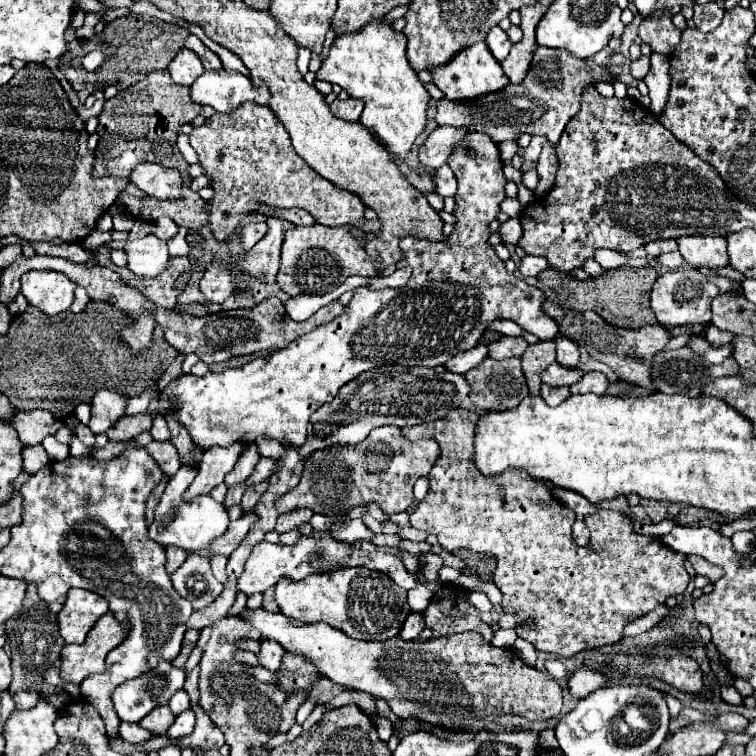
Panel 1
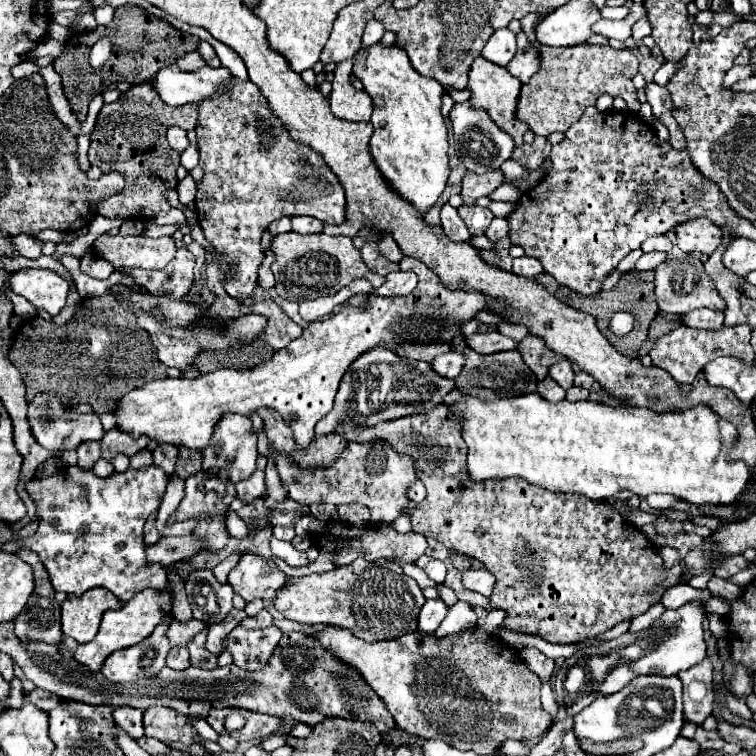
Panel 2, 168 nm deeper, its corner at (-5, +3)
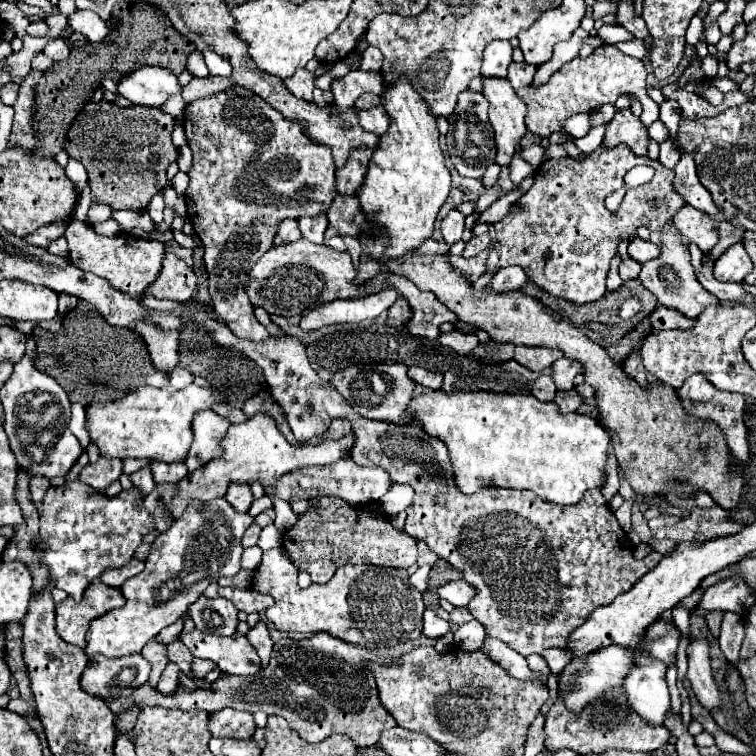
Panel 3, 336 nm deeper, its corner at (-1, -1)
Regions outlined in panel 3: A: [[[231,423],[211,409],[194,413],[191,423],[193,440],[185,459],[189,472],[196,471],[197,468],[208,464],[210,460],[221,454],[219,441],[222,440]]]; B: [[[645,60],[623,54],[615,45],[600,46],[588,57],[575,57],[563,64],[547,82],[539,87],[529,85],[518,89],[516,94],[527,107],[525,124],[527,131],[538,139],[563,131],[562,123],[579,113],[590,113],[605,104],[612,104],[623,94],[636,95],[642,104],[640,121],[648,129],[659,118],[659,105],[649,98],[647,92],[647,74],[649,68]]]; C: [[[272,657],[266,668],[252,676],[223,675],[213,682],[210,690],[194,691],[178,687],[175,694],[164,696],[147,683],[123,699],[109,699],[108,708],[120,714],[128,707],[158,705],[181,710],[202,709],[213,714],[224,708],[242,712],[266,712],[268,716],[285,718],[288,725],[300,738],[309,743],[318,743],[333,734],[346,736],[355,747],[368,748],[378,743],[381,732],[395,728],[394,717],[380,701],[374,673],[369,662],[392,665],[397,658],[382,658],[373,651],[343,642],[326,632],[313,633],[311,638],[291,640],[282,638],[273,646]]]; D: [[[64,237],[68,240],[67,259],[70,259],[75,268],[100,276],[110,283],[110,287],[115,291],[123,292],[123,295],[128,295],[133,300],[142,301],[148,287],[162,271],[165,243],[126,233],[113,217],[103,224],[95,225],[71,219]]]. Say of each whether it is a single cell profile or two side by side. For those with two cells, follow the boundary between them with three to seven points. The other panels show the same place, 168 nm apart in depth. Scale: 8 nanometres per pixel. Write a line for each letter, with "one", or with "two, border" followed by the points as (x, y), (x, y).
A: one
B: one
C: one
D: two, border (92, 225), (91, 227), (97, 233), (110, 237), (122, 231)

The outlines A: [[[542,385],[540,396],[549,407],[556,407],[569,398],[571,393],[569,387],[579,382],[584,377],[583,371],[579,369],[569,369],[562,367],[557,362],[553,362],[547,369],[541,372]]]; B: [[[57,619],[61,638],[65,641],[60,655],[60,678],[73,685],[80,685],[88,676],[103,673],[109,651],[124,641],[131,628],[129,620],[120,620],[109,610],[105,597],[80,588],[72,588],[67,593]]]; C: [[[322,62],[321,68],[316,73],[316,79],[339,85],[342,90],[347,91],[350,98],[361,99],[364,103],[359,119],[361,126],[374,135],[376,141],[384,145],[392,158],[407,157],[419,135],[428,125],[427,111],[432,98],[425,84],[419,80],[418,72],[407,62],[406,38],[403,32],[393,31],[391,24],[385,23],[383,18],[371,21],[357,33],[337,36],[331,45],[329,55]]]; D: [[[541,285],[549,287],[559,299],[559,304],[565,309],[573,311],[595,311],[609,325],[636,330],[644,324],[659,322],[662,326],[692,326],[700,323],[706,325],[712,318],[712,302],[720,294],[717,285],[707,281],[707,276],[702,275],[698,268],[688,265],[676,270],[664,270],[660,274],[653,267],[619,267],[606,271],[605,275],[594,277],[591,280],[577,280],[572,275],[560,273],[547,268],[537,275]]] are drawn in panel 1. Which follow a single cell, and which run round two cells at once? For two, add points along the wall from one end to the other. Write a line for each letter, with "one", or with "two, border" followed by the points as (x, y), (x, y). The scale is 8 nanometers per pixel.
A: two, border (542, 383), (545, 382), (552, 386), (566, 385), (568, 387)
B: two, border (109, 611), (107, 610), (92, 625), (81, 643), (65, 644)
C: one
D: two, border (658, 274), (649, 292), (649, 306), (657, 321)

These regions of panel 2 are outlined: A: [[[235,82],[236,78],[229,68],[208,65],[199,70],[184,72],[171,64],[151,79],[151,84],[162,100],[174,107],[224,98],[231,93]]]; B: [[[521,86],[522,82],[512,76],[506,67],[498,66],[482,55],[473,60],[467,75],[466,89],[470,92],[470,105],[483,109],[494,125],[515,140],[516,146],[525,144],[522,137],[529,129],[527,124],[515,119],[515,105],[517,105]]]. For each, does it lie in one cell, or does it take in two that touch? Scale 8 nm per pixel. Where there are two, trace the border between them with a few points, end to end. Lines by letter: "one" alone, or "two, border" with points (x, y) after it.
A: one
B: one

